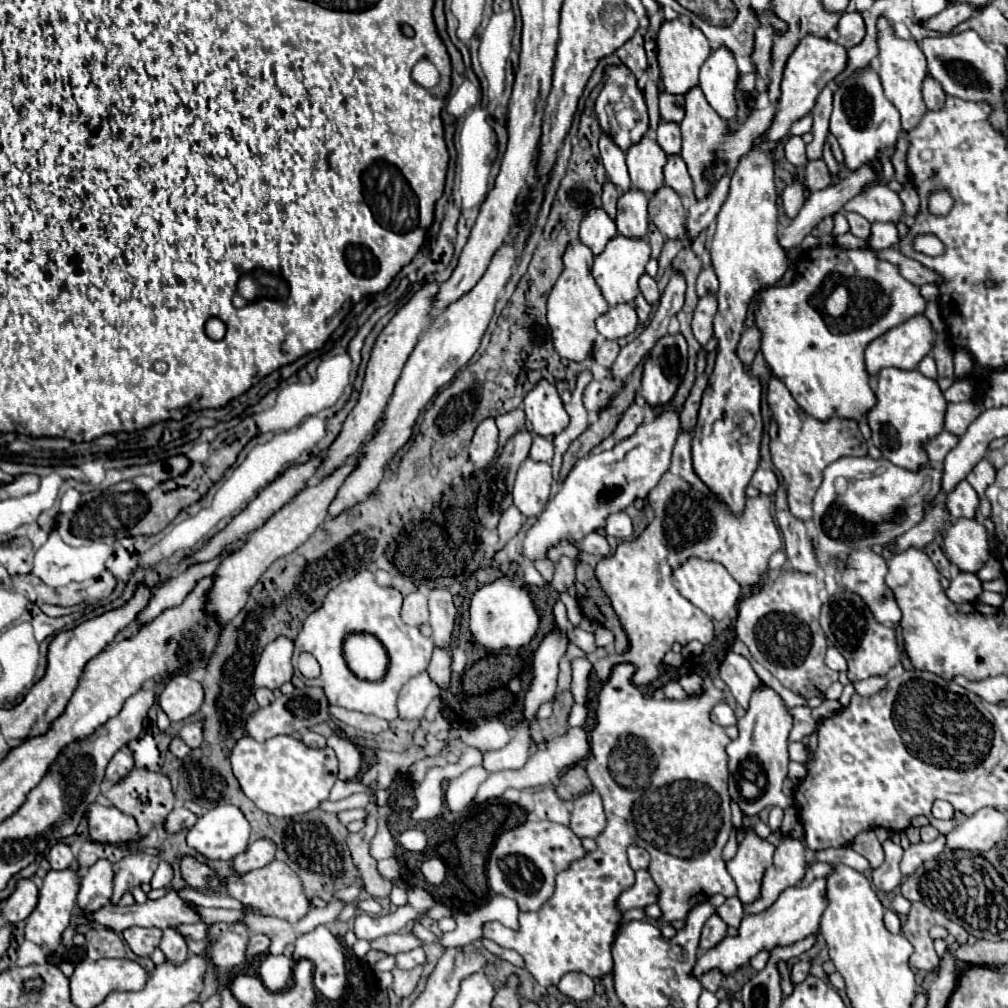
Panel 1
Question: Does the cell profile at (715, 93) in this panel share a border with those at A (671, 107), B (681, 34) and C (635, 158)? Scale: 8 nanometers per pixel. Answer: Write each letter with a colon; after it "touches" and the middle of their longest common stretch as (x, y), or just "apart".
A: apart
B: touches (702, 64)
C: apart

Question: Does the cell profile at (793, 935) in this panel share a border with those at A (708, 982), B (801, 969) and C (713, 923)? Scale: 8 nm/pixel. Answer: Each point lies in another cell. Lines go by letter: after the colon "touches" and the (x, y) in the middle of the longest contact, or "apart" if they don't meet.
A: touches (712, 970)
B: apart
C: touches (713, 946)

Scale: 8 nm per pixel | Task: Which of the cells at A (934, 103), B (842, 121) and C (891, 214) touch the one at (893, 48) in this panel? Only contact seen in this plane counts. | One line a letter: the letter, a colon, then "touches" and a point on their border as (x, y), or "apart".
A: touches (922, 92)
B: touches (890, 101)
C: apart

